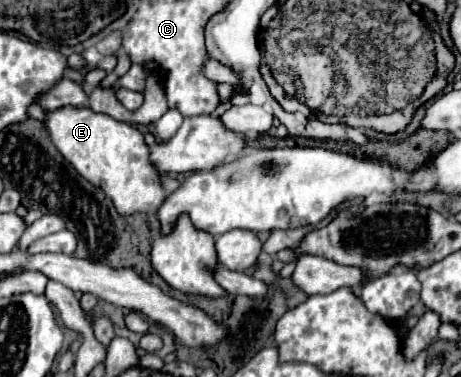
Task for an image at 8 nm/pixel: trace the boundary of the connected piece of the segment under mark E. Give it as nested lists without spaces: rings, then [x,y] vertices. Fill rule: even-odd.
[[[66,105],[48,111],[44,127],[64,159],[70,161],[84,179],[114,199],[120,215],[132,215],[138,211],[148,213],[150,209],[162,205],[162,199],[166,199],[166,193],[160,185],[160,175],[148,161],[150,149],[144,141],[144,135],[134,125],[104,113],[96,113],[90,107]]]

